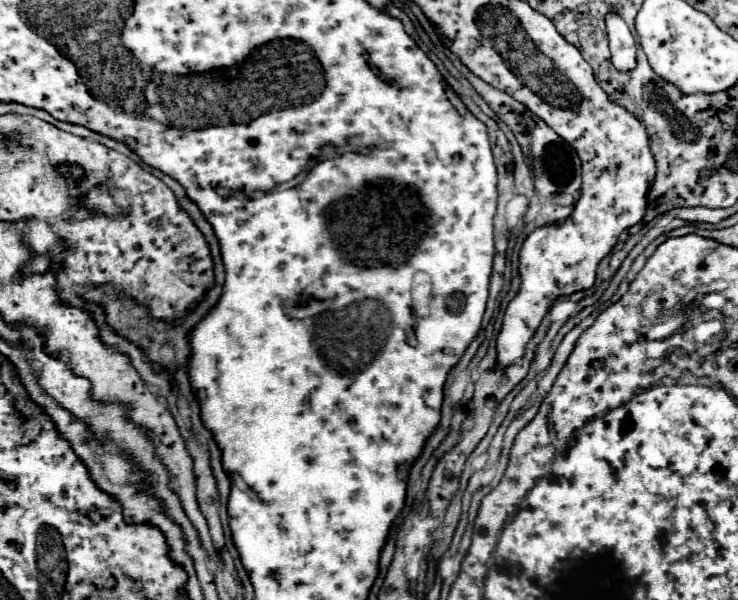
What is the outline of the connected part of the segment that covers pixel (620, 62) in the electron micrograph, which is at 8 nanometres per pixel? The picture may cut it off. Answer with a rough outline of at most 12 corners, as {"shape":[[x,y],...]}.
{"shape":[[607,16],[611,62],[619,72],[637,66],[627,24]]}

